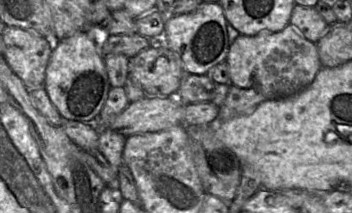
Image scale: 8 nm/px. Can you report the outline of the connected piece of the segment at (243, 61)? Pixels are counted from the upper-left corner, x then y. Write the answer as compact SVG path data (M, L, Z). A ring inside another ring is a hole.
M293 26L255 36L239 35L230 45L225 59L230 84L254 89L266 99L293 96L308 87L322 68L315 43L305 39Z

